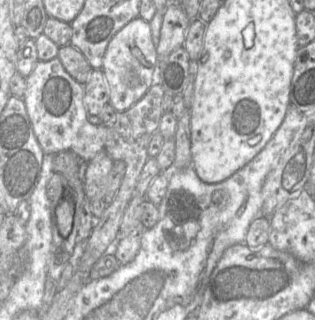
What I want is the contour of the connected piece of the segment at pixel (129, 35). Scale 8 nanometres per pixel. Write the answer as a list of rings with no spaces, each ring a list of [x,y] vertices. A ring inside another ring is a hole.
[[[137,17],[110,40],[103,56],[102,71],[109,87],[109,103],[123,112],[137,103],[156,81],[158,55],[149,22]]]

